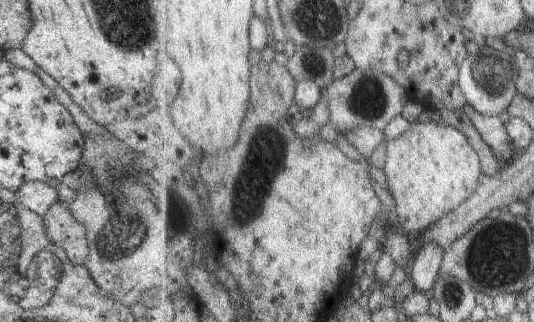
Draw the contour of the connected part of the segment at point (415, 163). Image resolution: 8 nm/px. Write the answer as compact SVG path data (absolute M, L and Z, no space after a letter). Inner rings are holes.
M415 120L401 136L388 141L389 156L384 170L396 199L397 211L406 231L425 233L476 193L484 175L482 159L468 135L439 122Z

